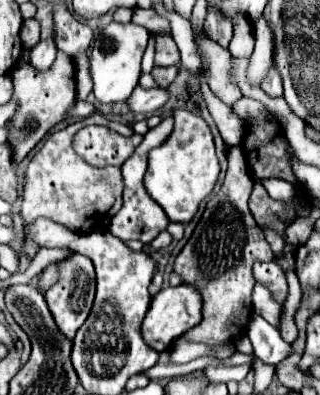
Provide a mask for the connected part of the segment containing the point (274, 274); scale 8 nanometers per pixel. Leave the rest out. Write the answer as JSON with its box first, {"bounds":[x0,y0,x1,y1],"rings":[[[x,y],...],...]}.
{"bounds":[253,261,287,307],"rings":[[[275,261],[255,263],[253,265],[253,275],[255,275],[255,281],[265,285],[271,291],[273,299],[283,307],[285,299],[287,299],[287,279],[285,279],[283,269]]]}

